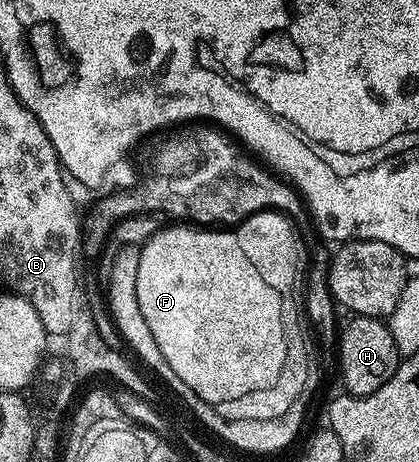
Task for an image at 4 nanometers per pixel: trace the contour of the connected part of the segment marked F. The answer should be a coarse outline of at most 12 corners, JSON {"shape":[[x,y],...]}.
{"shape":[[165,225],[138,303],[204,399],[284,363],[279,293],[231,230]]}

